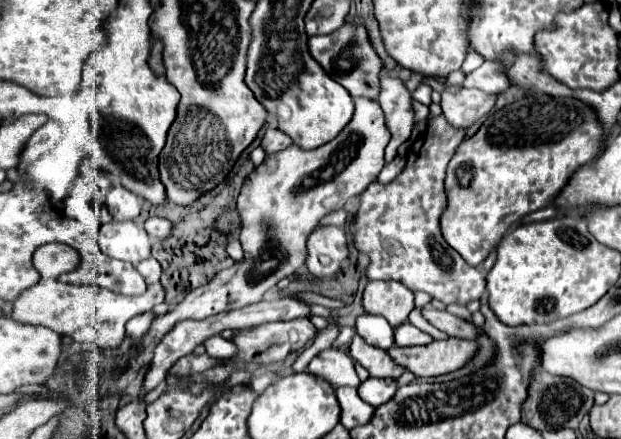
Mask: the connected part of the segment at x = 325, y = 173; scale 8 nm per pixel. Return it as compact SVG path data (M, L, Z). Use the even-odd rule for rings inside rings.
M357 99L351 121L327 145L311 151L289 145L287 151L267 155L265 161L255 167L251 177L247 177L237 197L237 211L241 215L239 241L245 251L243 261L219 271L209 283L193 289L171 311L155 317L137 349L153 349L179 321L205 319L221 311L233 311L249 303L257 303L279 279L291 277L297 269L301 269L305 261L305 241L317 221L329 211L341 209L347 199L357 197L369 183L377 181L377 175L385 165L383 155L389 137L379 103L371 99Z

